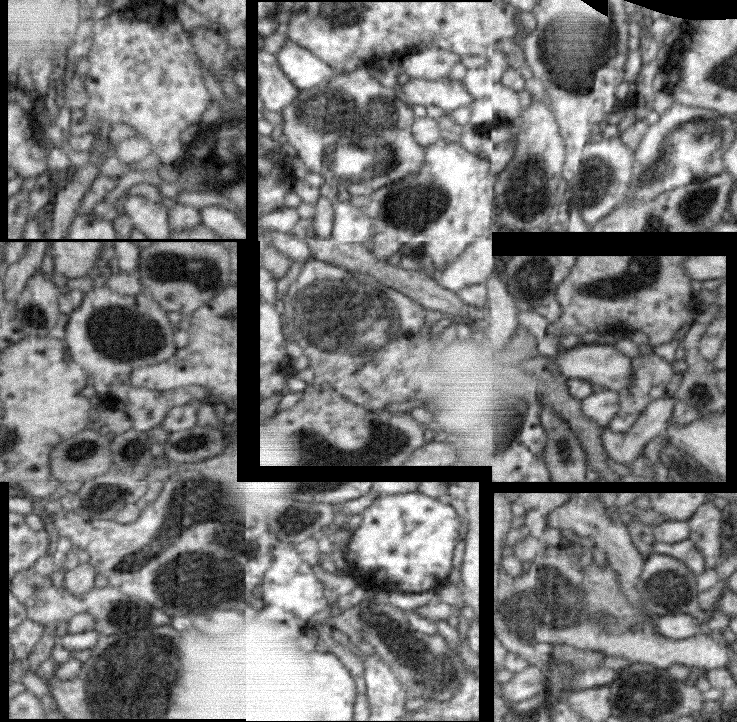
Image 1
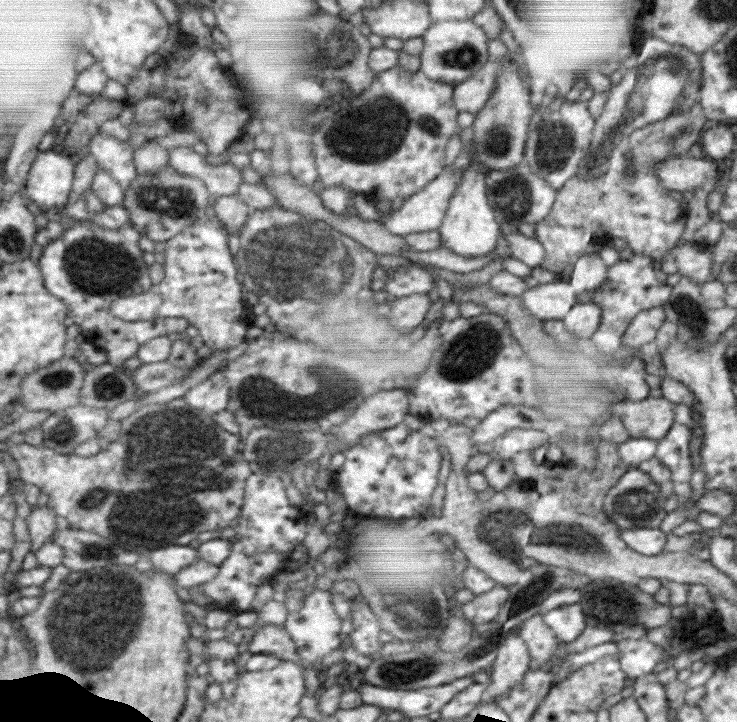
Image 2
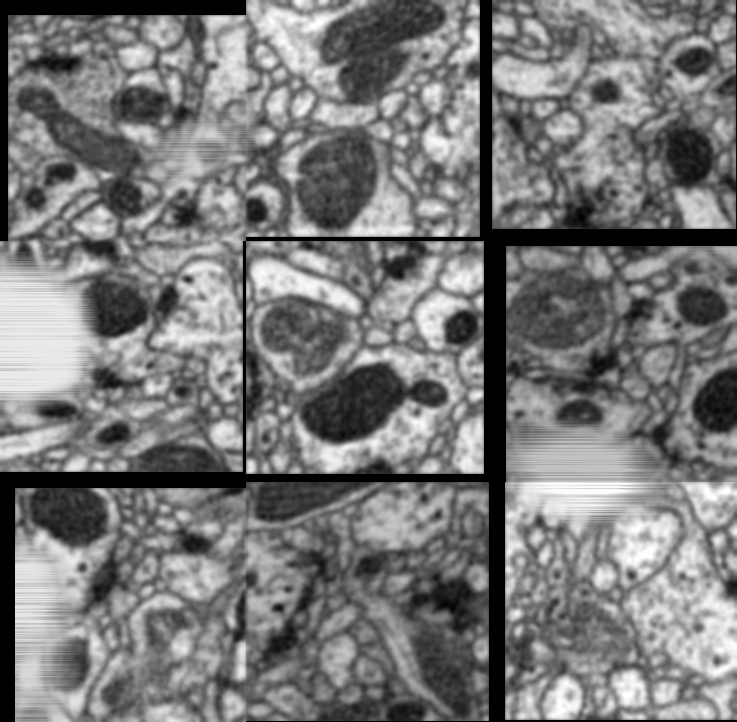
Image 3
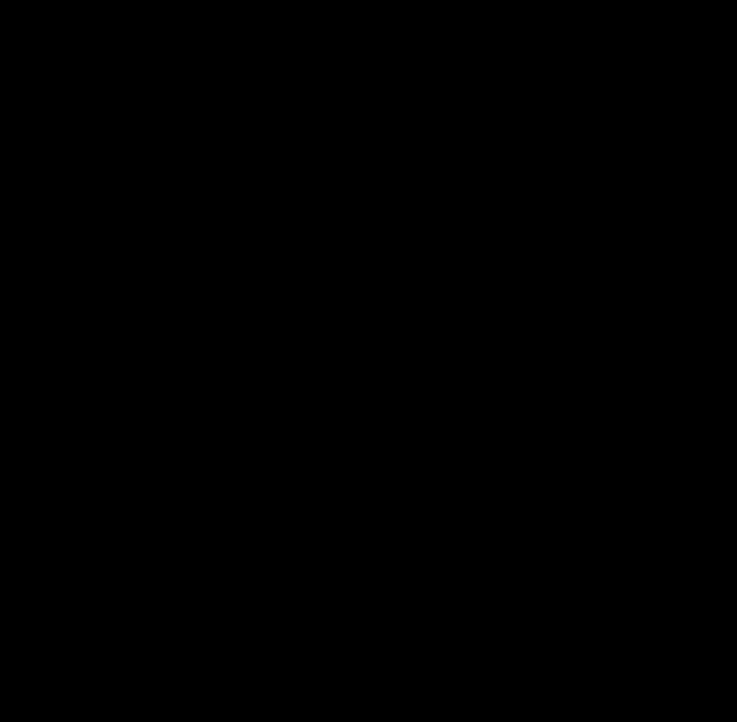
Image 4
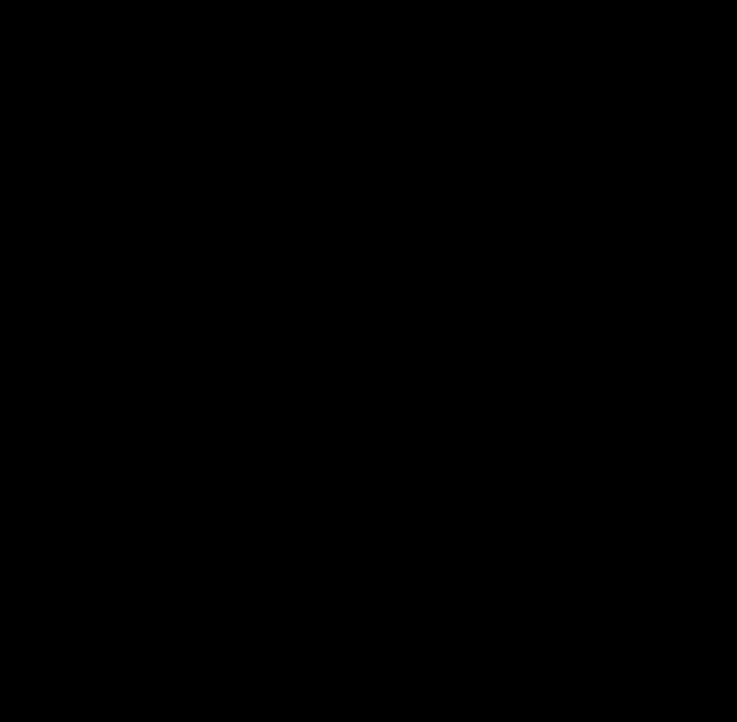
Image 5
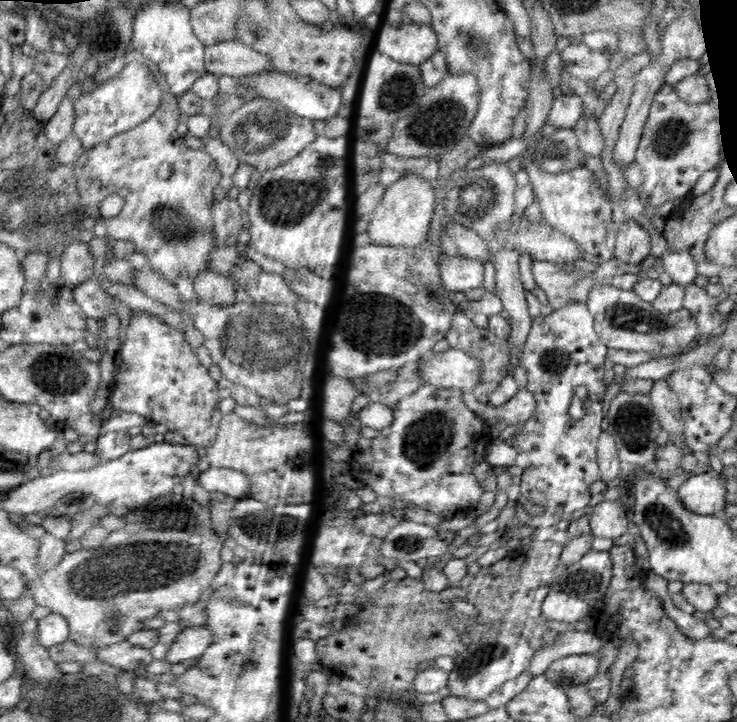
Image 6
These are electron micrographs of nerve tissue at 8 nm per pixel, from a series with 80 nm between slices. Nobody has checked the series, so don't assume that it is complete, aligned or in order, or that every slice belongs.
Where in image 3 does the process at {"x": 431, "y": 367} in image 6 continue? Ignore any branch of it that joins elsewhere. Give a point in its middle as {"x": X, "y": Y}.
{"x": 518, "y": 77}

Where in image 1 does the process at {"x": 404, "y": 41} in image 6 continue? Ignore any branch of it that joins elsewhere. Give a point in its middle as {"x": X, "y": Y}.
{"x": 482, "y": 82}

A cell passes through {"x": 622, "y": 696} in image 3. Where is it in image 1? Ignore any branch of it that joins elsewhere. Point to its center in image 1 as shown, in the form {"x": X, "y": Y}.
{"x": 151, "y": 219}

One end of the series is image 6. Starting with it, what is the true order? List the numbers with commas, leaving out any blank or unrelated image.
6, 3, 2, 1

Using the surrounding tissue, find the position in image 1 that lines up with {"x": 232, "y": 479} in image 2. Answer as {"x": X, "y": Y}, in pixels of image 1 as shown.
{"x": 251, "y": 547}

